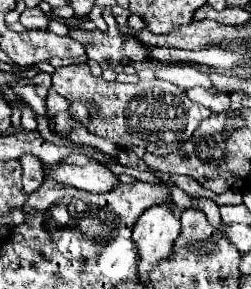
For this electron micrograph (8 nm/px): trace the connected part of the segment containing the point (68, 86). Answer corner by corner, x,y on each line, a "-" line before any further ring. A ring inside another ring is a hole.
69,64
57,68
53,74
53,88
67,100
93,100
101,114
99,120
91,122
91,132
109,138
117,146
143,146
155,156
167,156
187,142
199,122
211,116
211,110
191,102
187,94
171,82
165,80
139,80
137,84
107,82
95,78
87,64
-
95,126
95,128
93,128

